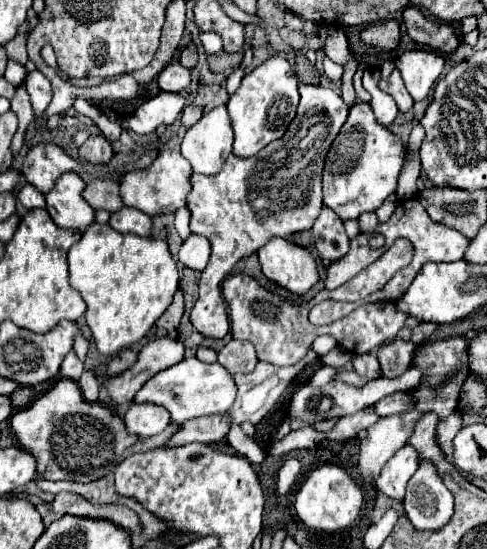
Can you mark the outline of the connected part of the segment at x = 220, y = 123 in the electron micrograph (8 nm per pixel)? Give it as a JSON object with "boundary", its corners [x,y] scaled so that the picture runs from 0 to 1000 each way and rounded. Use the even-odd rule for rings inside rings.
{"boundary":[[[464,189],[425,204],[376,248],[372,281],[388,291],[396,313],[437,321],[458,306],[466,284],[474,281],[478,233]]]}

